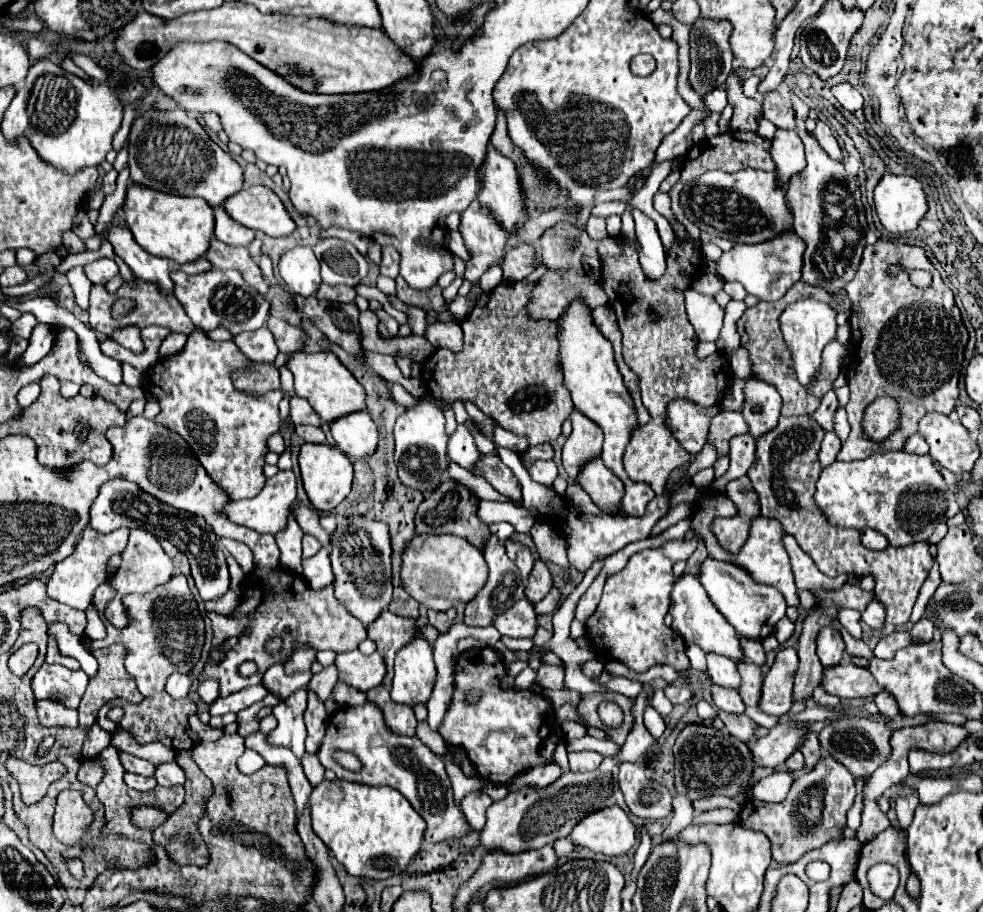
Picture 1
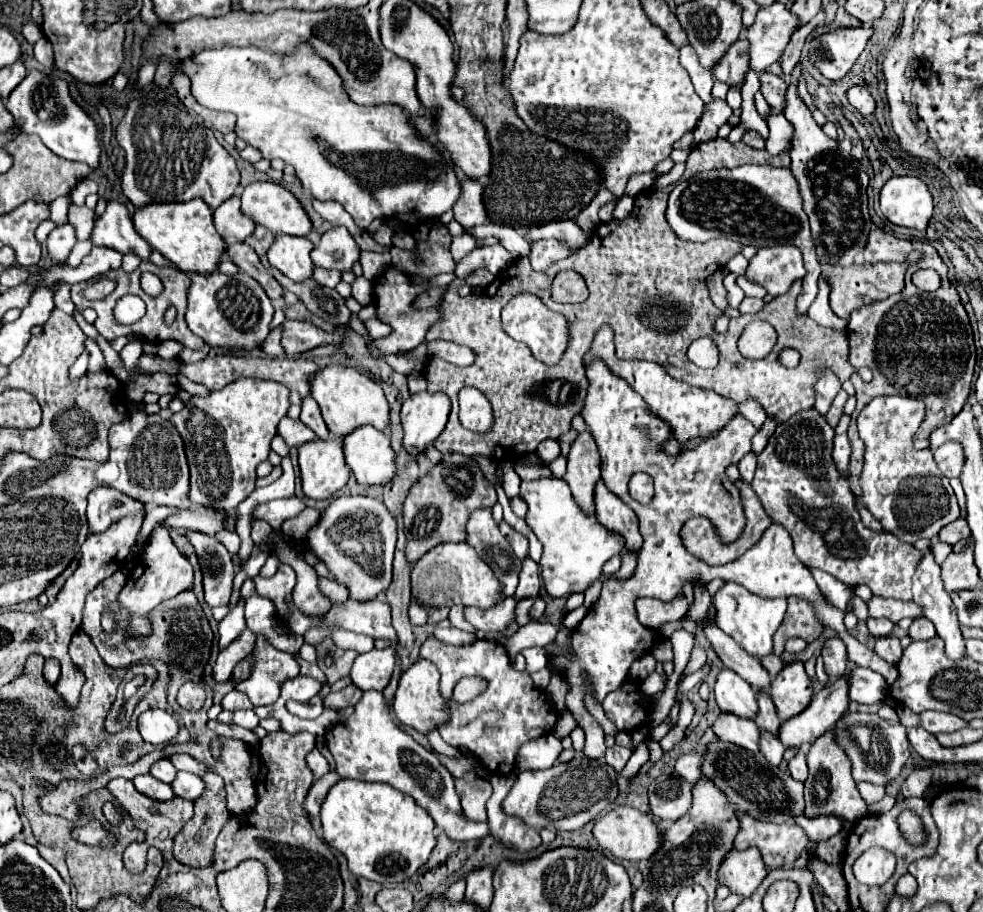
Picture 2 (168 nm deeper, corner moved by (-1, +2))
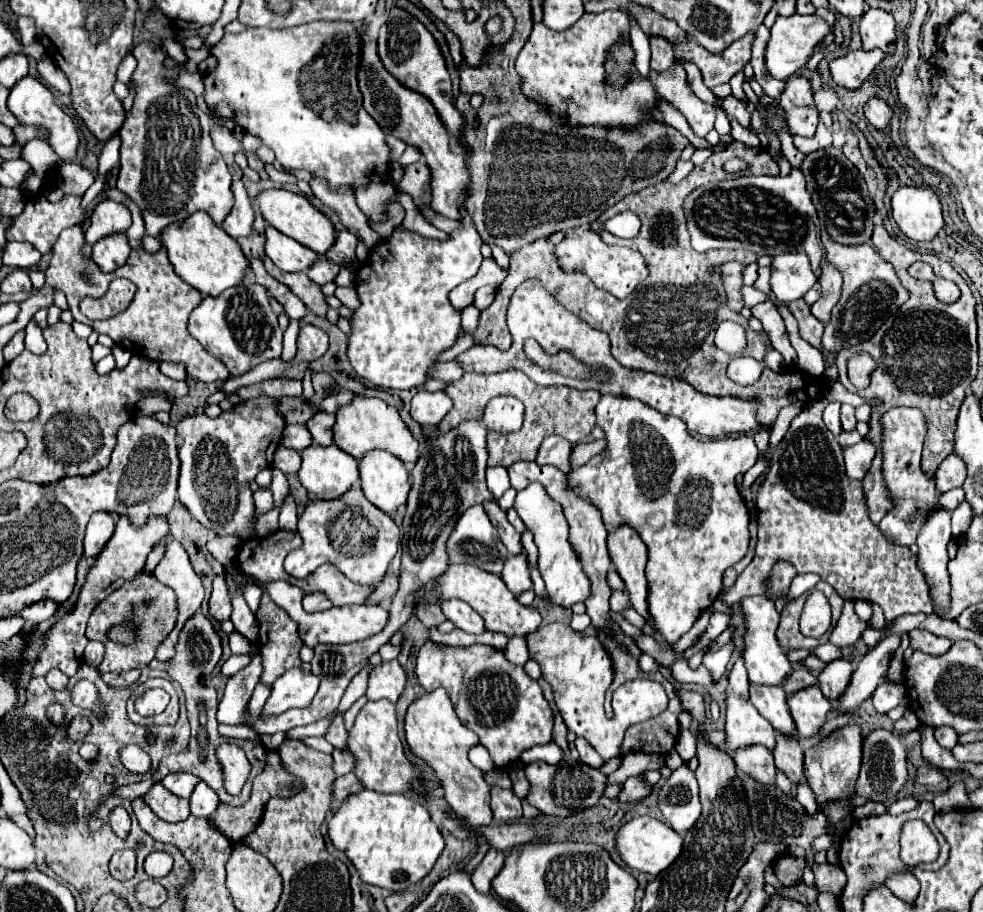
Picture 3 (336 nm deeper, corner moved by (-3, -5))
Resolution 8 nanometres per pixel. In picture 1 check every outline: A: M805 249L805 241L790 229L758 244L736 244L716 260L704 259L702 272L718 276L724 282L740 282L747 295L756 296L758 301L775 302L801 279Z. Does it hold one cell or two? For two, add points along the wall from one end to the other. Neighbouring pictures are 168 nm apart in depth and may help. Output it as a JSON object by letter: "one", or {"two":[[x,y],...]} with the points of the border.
{"A":"one"}

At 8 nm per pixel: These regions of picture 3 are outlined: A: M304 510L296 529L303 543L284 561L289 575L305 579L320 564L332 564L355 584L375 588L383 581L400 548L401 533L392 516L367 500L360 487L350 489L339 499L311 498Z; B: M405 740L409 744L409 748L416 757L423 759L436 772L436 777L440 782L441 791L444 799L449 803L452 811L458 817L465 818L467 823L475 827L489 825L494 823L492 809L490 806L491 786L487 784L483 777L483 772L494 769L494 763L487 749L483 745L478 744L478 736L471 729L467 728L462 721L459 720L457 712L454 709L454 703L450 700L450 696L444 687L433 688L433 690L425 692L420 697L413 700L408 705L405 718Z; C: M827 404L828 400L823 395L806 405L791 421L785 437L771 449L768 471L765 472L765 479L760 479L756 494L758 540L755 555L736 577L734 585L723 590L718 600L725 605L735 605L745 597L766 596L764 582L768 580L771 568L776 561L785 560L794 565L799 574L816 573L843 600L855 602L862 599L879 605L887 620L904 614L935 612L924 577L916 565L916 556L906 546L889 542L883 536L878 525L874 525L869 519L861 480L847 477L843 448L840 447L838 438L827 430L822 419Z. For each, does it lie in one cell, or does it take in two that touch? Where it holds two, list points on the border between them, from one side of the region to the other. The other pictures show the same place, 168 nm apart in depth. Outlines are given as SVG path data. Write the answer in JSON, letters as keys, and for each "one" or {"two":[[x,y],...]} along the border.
{"A":"one","B":{"two":[[477,744],[467,752],[467,755],[468,759],[482,772]]},"C":"one"}

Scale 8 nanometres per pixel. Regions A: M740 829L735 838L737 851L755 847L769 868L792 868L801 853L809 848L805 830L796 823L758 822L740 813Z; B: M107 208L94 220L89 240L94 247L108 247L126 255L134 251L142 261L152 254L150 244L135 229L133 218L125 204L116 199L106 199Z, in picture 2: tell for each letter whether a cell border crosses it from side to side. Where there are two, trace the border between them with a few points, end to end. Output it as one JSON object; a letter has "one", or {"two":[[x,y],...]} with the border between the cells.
{"A":"one","B":"one"}

